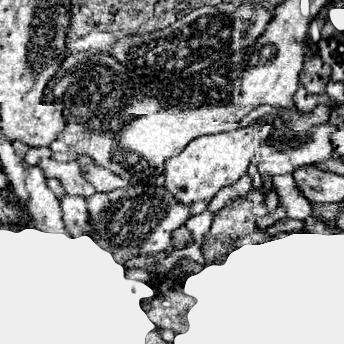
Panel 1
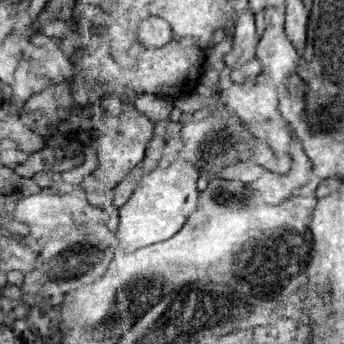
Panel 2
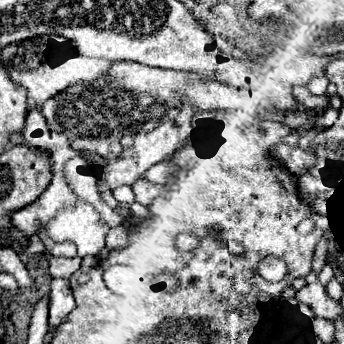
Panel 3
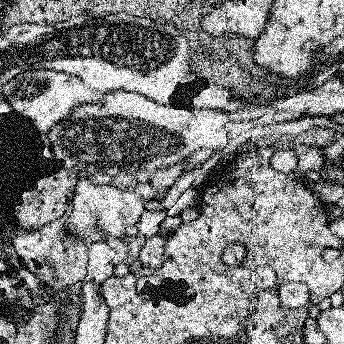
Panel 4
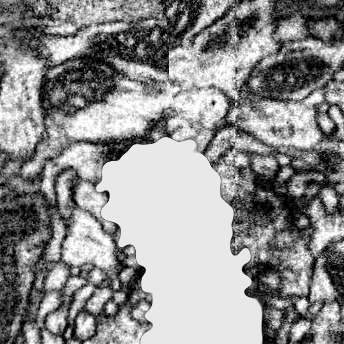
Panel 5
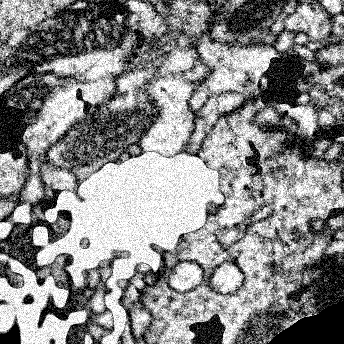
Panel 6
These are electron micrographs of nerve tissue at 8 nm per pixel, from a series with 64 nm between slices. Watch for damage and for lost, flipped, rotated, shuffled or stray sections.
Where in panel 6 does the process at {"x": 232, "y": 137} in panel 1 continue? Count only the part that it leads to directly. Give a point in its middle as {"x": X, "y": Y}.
{"x": 162, "y": 145}

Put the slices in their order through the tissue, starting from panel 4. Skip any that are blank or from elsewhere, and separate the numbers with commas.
4, 3, 6, 5, 2, 1

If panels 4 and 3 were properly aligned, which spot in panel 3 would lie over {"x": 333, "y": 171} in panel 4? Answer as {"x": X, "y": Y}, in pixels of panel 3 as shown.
{"x": 308, "y": 145}

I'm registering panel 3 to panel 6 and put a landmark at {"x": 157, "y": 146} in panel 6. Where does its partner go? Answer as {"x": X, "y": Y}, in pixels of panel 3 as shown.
{"x": 147, "y": 145}

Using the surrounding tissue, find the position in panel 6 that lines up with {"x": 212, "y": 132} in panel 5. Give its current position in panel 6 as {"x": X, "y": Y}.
{"x": 194, "y": 108}

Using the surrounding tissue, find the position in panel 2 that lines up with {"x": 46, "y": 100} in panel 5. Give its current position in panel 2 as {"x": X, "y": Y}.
{"x": 312, "y": 242}

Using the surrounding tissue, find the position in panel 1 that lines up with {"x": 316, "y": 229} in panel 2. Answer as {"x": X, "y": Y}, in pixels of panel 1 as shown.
{"x": 55, "y": 118}

